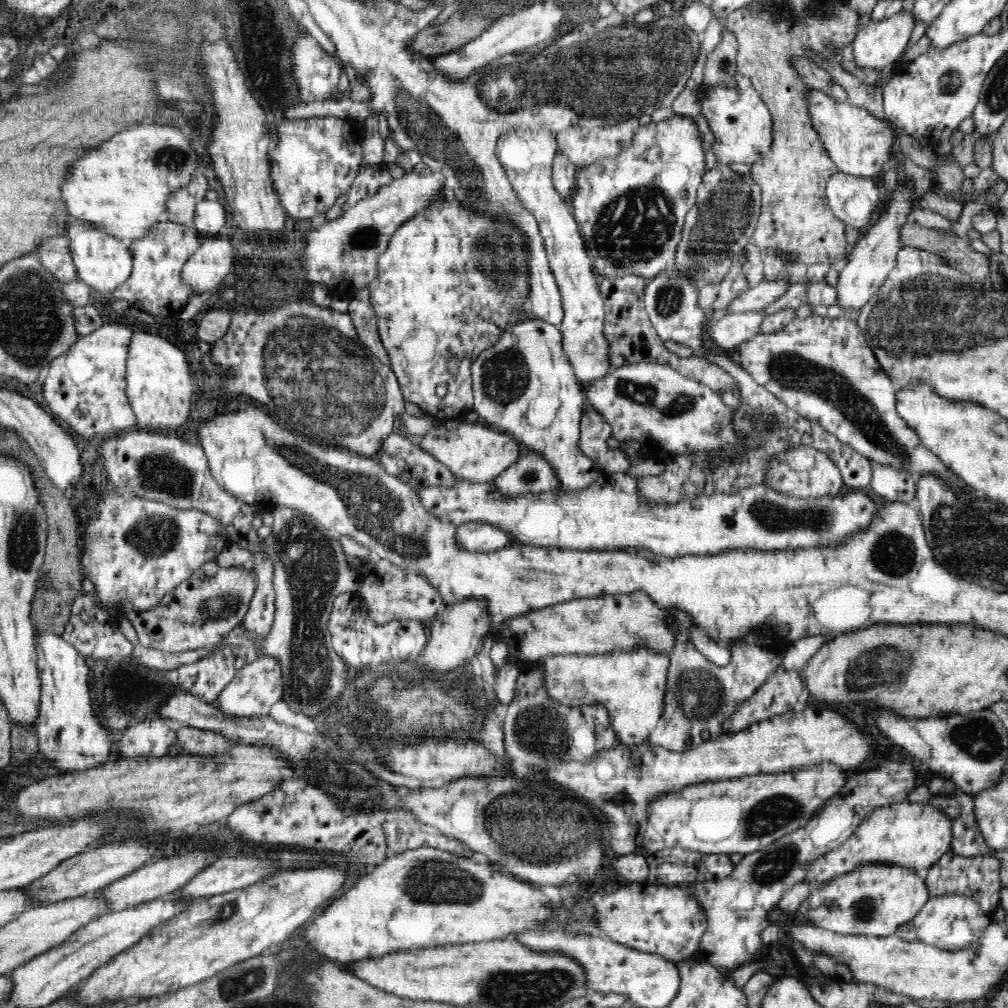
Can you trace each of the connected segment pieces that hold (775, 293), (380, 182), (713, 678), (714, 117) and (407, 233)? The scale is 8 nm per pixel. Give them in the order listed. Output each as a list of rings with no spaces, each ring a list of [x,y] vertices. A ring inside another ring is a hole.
[[[785,271],[776,280],[764,279],[757,286],[743,292],[726,307],[728,314],[764,309],[776,302],[789,289],[788,273]]]
[[[368,163],[361,167],[358,176],[354,178],[350,190],[342,194],[336,202],[327,209],[325,220],[334,220],[344,211],[348,210],[353,204],[372,195],[381,186],[387,185],[393,180],[392,174],[388,171],[387,165],[383,163]]]
[[[672,609],[674,622],[674,648],[669,655],[665,690],[664,712],[647,743],[674,752],[690,750],[703,742],[716,740],[725,733],[723,724],[736,708],[746,702],[778,670],[784,653],[774,651],[770,645],[759,646],[746,641],[730,642],[728,649],[732,660],[724,668],[706,658],[704,651],[693,645],[693,618],[683,610]]]
[[[737,71],[734,79],[736,79],[737,87],[733,89],[714,86],[703,93],[700,88],[696,92],[700,97],[702,115],[706,117],[709,128],[714,134],[712,147],[718,156],[716,164],[728,166],[732,163],[759,164],[771,150],[772,115],[747,76],[742,76]]]
[[[442,196],[442,200],[438,202],[428,202],[428,206],[416,214],[414,218],[407,220],[394,232],[388,248],[384,254],[380,254],[378,260],[376,278],[367,286],[369,290],[369,297],[374,307],[377,325],[380,338],[385,350],[390,356],[390,363],[392,363],[391,370],[395,373],[396,382],[400,386],[402,396],[406,401],[416,404],[418,408],[423,410],[423,413],[432,416],[438,422],[445,422],[454,420],[456,418],[463,418],[473,408],[473,385],[471,366],[476,362],[476,358],[484,350],[490,349],[491,346],[499,341],[500,335],[510,325],[516,321],[523,319],[526,316],[526,308],[528,307],[527,294],[529,291],[529,258],[527,257],[527,250],[525,250],[525,238],[520,234],[515,226],[512,226],[507,220],[499,220],[499,218],[492,218],[487,214],[466,210],[461,204],[457,204],[455,200],[449,196]]]

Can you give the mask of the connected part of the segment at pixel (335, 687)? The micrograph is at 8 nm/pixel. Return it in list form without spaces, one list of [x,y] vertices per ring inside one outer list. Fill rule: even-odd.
[[[275,507],[272,511],[274,521],[272,532],[264,538],[266,557],[272,559],[274,578],[272,584],[275,596],[275,618],[271,632],[257,646],[257,656],[275,658],[282,671],[283,693],[281,700],[288,704],[295,716],[309,716],[311,720],[324,710],[328,710],[340,698],[346,688],[346,682],[352,671],[340,658],[331,643],[331,634],[328,631],[328,619],[332,612],[334,599],[342,593],[358,591],[363,580],[357,578],[357,572],[349,564],[340,545],[338,535],[333,534],[318,521],[286,507]]]

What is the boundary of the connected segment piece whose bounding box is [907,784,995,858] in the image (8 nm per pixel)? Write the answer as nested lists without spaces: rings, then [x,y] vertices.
[[[920,784],[907,796],[912,804],[926,804],[939,808],[951,820],[952,853],[958,856],[973,858],[995,854],[986,845],[984,836],[980,833],[974,812],[973,797],[965,797],[959,793],[955,796],[930,794],[926,784]]]

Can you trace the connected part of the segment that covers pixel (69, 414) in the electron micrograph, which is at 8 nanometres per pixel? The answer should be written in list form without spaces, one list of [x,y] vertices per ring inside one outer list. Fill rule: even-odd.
[[[104,324],[76,339],[67,353],[50,364],[44,384],[44,400],[52,413],[84,439],[98,434],[114,436],[138,428],[125,392],[128,345],[133,331],[126,325]]]

